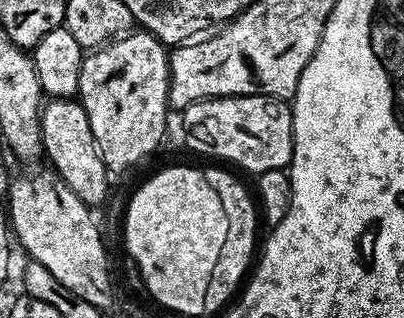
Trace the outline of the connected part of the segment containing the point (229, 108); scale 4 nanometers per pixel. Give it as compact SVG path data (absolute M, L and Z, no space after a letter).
M210 97L182 110L183 133L195 153L220 157L228 166L240 165L252 175L287 169L293 151L291 105L266 97Z

